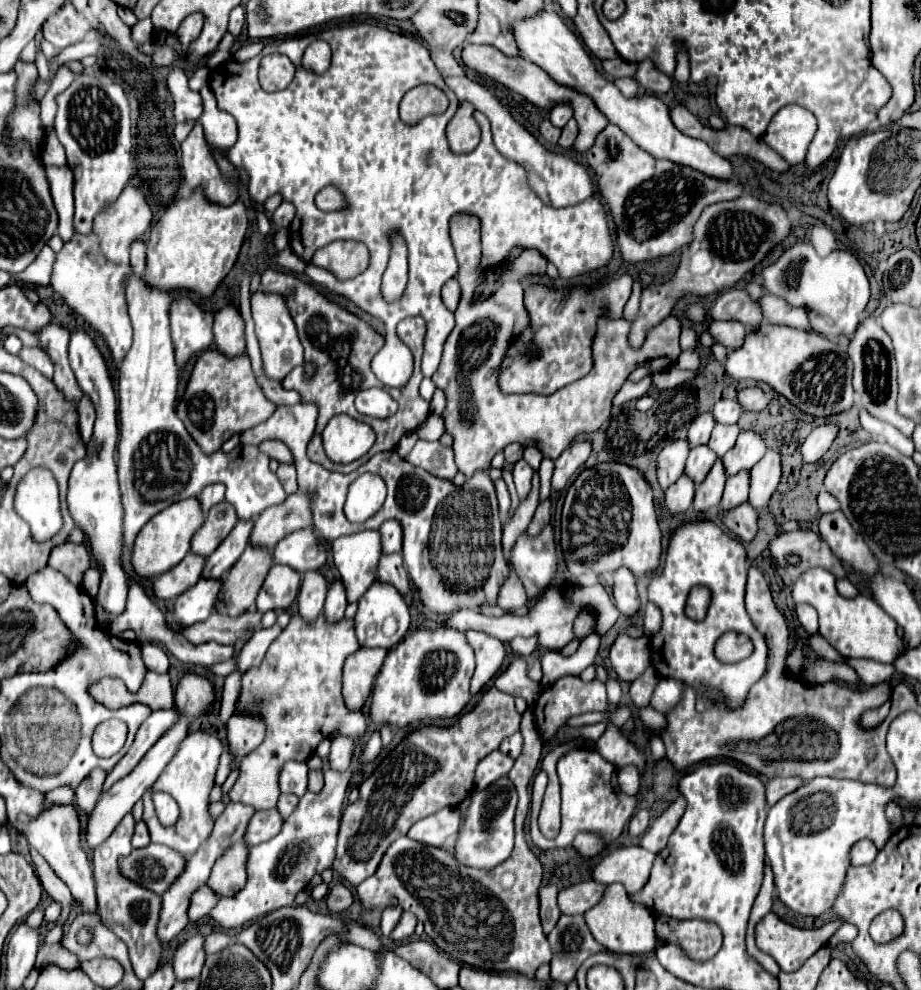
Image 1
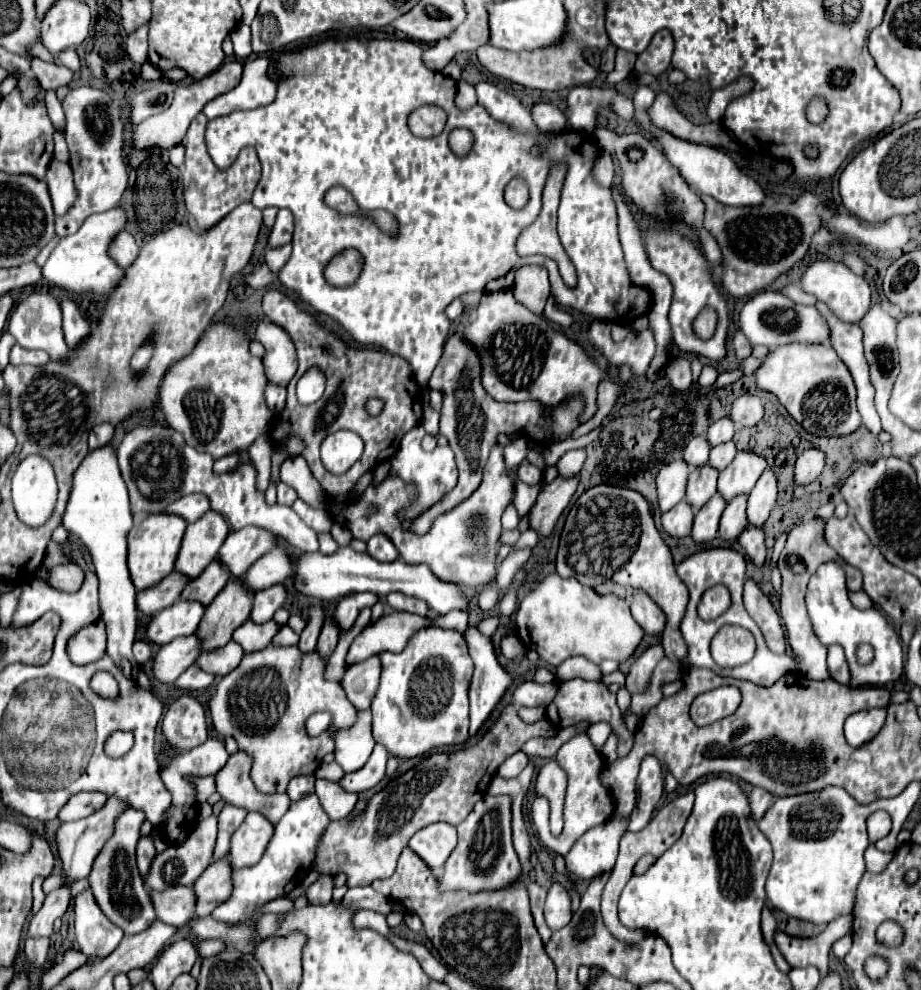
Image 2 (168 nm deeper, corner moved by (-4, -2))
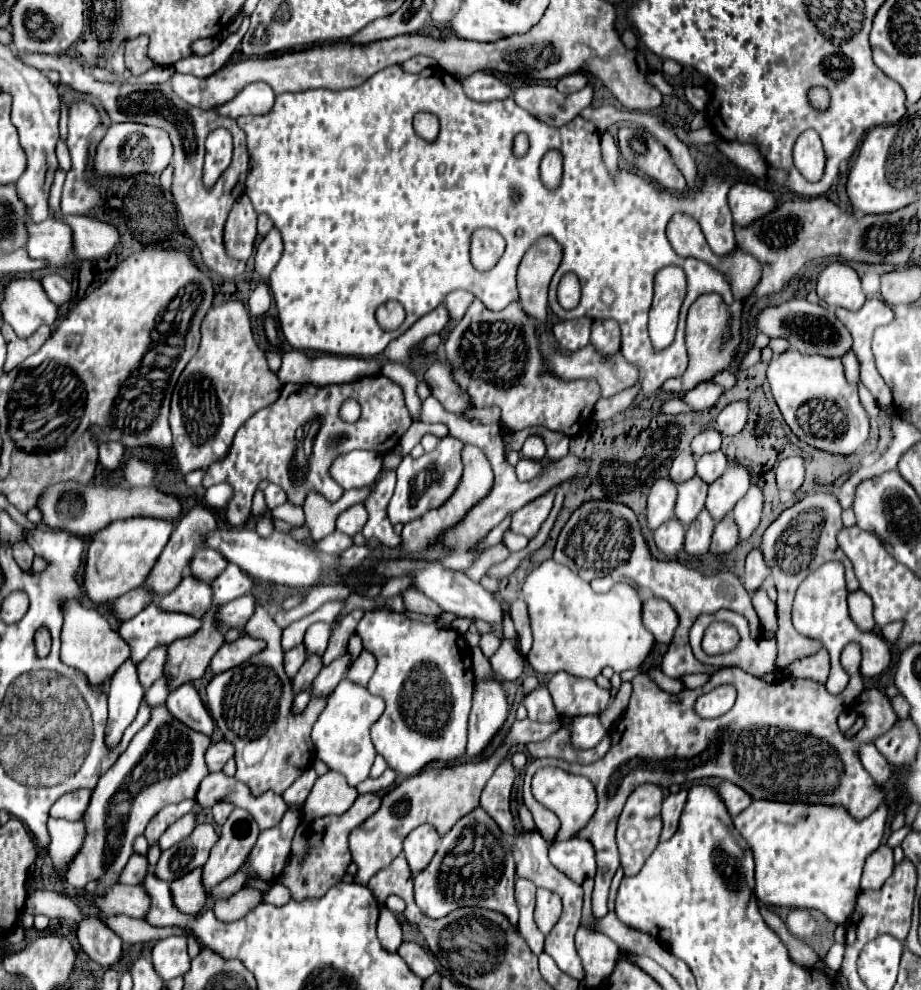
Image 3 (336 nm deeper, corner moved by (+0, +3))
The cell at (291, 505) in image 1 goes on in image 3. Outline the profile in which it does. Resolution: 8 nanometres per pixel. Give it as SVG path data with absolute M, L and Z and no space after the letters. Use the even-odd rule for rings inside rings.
M199 549L191 561L189 561L189 575L197 581L209 583L213 581L223 569L227 567L227 561L213 549Z

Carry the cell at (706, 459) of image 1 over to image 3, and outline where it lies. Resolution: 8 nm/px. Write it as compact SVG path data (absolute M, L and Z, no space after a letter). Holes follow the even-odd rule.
M693 477L685 483L677 485L677 503L675 503L675 517L689 527L699 511L705 507L707 497L707 485L699 481L699 477Z

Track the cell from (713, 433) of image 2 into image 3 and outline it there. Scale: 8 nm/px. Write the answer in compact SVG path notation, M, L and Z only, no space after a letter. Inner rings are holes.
M705 429L691 441L691 453L695 459L699 459L703 453L719 451L719 447L721 447L721 435L715 429Z

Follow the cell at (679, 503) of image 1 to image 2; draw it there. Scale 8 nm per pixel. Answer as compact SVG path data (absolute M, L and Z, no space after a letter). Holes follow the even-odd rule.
M681 500L677 506L673 506L673 510L669 510L667 514L661 516L661 524L665 528L667 534L671 536L687 536L691 532L693 526L693 510L691 506L687 506L685 500Z

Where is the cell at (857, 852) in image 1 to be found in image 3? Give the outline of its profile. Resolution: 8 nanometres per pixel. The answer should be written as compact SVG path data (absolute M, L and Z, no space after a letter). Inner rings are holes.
M881 845L865 863L863 879L861 879L861 891L877 891L883 887L883 883L893 873L893 849L887 845Z

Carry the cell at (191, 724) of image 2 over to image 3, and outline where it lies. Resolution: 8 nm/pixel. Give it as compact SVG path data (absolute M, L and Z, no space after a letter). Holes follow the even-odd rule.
M185 683L179 689L171 691L167 697L167 709L173 713L173 717L177 717L187 727L191 727L199 733L205 733L205 735L213 733L215 723L213 723L209 711L205 709L193 683Z

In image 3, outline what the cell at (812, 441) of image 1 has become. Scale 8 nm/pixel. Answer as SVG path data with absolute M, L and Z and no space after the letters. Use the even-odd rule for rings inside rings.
M787 457L777 465L777 487L779 491L797 491L803 483L805 461L801 457Z

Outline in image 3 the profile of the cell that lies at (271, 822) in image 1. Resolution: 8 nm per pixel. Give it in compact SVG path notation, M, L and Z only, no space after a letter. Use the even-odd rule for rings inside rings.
M235 809L221 827L221 837L211 849L207 865L203 865L201 881L207 893L219 885L219 881L239 871L243 857L253 849L259 835L255 819L245 809Z

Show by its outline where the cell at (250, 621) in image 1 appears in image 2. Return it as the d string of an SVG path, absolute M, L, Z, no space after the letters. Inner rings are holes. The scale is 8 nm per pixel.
M193 634L191 638L175 638L167 646L159 650L153 662L153 674L159 682L173 684L199 656L201 642L199 636Z

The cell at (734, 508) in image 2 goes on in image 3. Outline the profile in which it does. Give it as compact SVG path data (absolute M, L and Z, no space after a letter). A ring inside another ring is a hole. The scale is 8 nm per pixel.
M725 517L721 523L715 525L709 551L713 555L727 555L737 545L737 537L739 537L739 531L735 527L735 521L731 517Z

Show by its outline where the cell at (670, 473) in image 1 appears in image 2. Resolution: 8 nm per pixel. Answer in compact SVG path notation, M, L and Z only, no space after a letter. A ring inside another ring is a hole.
M683 458L669 462L657 474L657 492L659 492L659 508L661 512L671 510L677 502L685 498L685 484L689 476L689 466Z

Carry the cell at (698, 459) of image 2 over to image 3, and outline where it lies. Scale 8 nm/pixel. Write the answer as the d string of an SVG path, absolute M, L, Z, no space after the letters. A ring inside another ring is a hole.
M683 451L673 459L669 475L671 475L671 481L675 483L683 483L695 475L695 459L691 451Z

